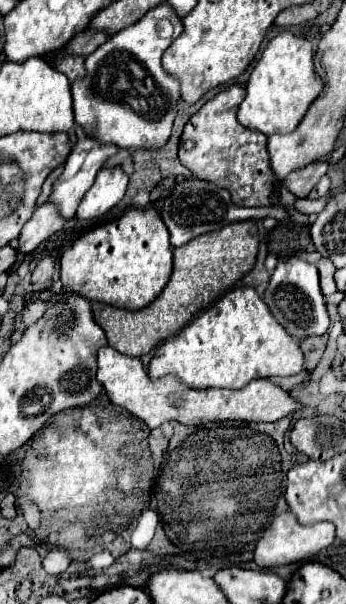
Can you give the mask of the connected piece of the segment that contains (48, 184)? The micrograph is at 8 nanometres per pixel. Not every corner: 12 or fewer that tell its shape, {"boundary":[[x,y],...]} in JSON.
{"boundary":[[63,165],[53,169],[53,173],[43,183],[35,209],[48,201],[53,181],[61,175]]}

